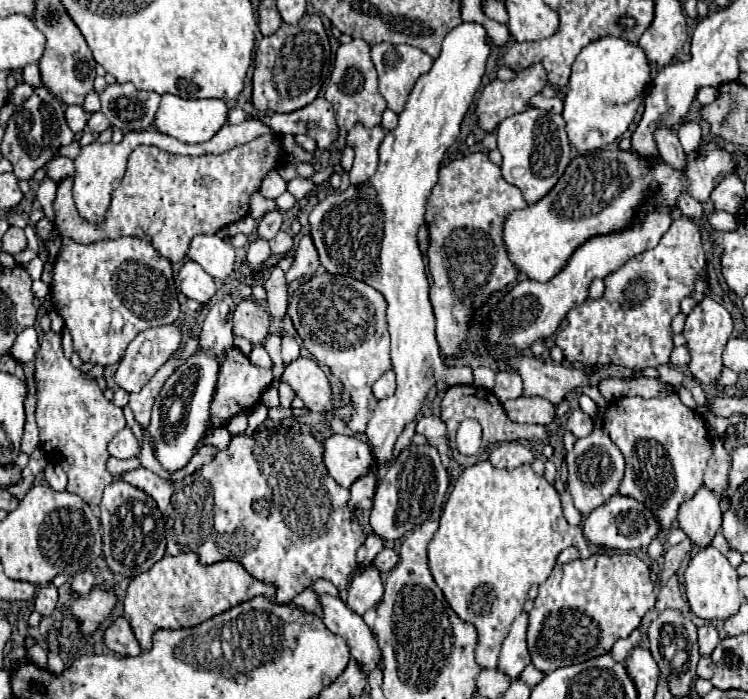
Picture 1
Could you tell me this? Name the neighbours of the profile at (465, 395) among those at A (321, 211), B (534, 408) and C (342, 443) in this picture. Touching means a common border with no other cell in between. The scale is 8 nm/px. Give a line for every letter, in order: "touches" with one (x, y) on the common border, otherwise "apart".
A: touches (460, 384)
B: touches (520, 422)
C: apart

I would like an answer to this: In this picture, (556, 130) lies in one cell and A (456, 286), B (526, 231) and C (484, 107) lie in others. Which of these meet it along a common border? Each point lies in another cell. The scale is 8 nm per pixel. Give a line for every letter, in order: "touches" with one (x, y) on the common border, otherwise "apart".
A: touches (515, 186)
B: touches (556, 182)
C: touches (510, 116)

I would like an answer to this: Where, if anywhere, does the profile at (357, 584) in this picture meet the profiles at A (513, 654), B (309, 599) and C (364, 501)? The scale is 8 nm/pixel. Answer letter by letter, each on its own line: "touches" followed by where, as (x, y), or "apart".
A: apart
B: apart
C: apart

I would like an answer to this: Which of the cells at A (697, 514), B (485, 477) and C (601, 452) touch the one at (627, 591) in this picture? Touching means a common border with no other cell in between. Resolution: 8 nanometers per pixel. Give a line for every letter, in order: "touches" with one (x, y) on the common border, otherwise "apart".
A: apart
B: touches (548, 575)
C: apart

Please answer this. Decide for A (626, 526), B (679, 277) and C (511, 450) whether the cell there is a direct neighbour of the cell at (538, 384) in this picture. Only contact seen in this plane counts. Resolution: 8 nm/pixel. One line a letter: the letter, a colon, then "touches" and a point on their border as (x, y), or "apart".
A: apart
B: touches (621, 366)
C: apart

